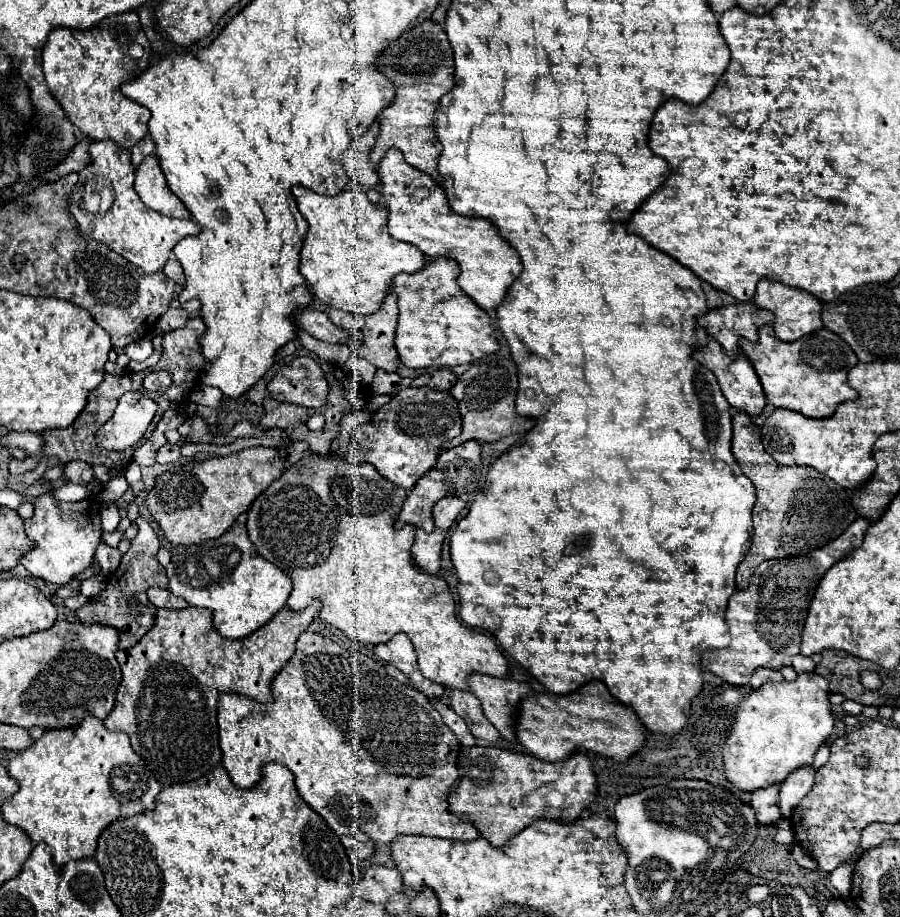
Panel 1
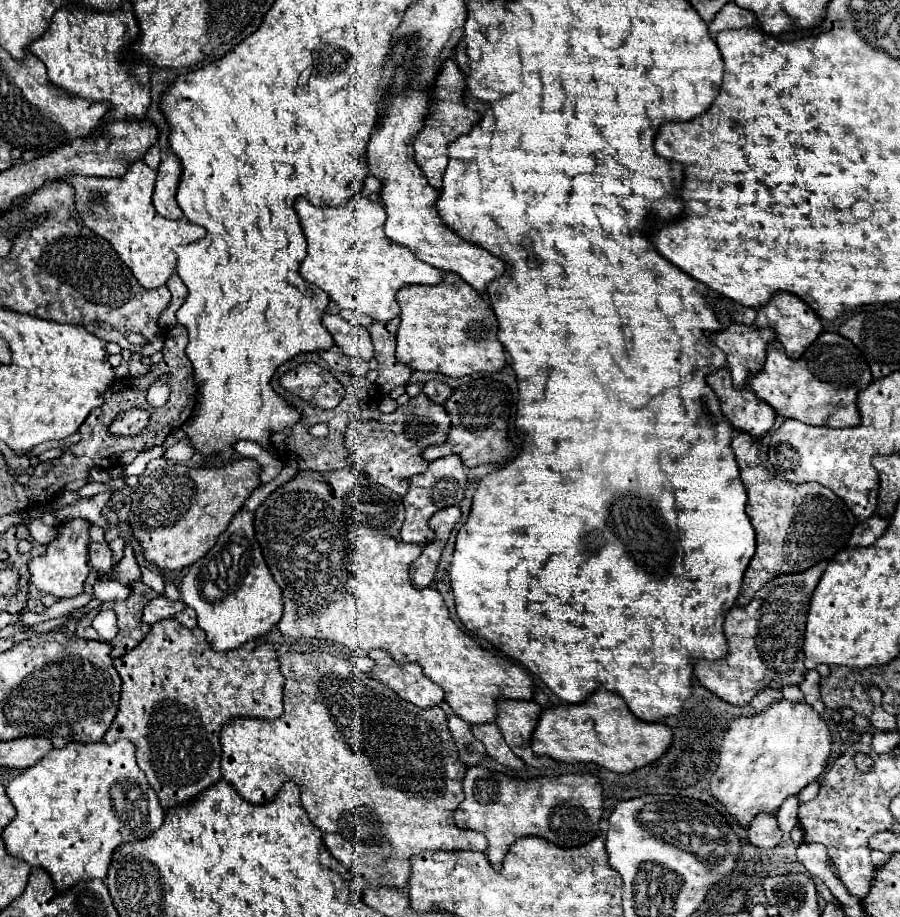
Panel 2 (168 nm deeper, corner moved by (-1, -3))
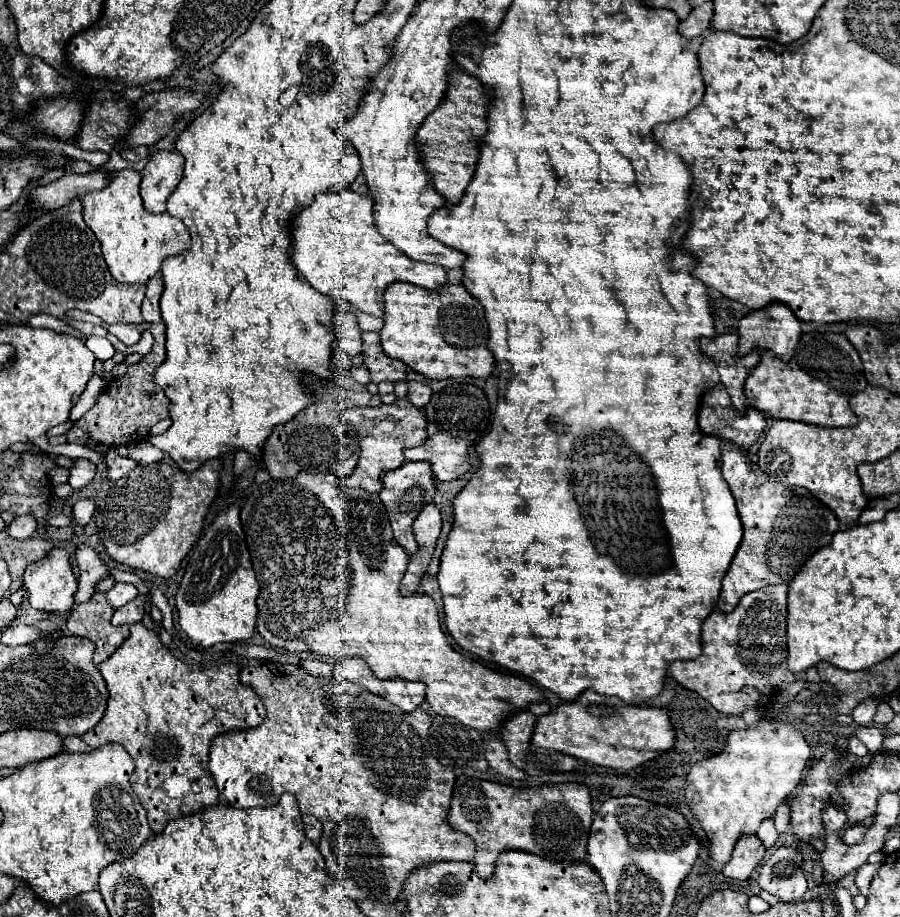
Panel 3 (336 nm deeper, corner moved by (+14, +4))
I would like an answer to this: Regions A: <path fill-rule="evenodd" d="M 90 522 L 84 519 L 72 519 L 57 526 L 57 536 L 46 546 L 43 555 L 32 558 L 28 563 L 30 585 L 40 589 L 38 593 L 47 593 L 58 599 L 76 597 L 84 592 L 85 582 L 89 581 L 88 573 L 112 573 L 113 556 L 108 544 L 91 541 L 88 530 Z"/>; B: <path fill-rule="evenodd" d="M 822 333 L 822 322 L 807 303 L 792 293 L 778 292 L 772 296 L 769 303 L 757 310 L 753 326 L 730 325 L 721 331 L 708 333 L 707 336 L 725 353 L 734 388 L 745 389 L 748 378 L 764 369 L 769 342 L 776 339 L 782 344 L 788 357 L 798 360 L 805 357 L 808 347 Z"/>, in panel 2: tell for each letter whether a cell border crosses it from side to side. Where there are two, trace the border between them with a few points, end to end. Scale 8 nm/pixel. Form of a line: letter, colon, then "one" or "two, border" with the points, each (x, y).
A: two, border (91, 541), (87, 546), (87, 557), (88, 565), (92, 571)
B: two, border (753, 326), (758, 328), (769, 327), (776, 335), (776, 338)

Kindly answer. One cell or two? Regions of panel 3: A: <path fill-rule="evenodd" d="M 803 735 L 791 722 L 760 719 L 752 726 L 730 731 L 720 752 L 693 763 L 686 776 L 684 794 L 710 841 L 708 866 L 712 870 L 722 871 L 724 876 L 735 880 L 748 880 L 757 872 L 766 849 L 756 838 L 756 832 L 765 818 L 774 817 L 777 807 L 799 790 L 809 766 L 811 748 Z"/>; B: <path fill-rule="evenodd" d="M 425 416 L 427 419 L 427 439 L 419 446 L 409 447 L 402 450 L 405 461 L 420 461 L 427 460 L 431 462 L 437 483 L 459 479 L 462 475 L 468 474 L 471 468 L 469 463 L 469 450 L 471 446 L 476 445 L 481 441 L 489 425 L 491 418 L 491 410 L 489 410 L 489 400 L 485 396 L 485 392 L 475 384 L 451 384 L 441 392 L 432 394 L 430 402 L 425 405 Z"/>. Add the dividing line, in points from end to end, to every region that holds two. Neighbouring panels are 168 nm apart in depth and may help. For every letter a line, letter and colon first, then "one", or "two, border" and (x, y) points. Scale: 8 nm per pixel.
A: two, border (755, 834), (744, 833), (734, 843), (730, 858), (722, 866), (722, 870)
B: one

